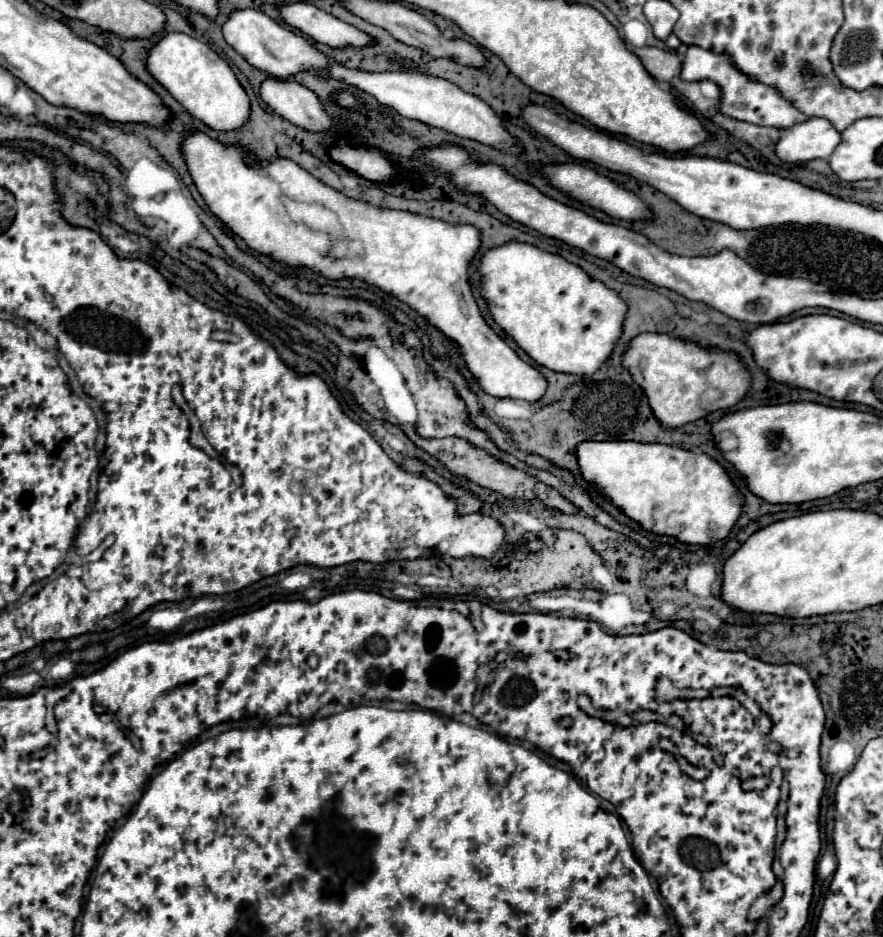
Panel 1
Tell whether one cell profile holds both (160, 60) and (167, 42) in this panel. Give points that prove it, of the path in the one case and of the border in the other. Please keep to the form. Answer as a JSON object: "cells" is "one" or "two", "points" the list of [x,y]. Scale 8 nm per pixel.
{"cells":"one","points":[[166,51]]}

